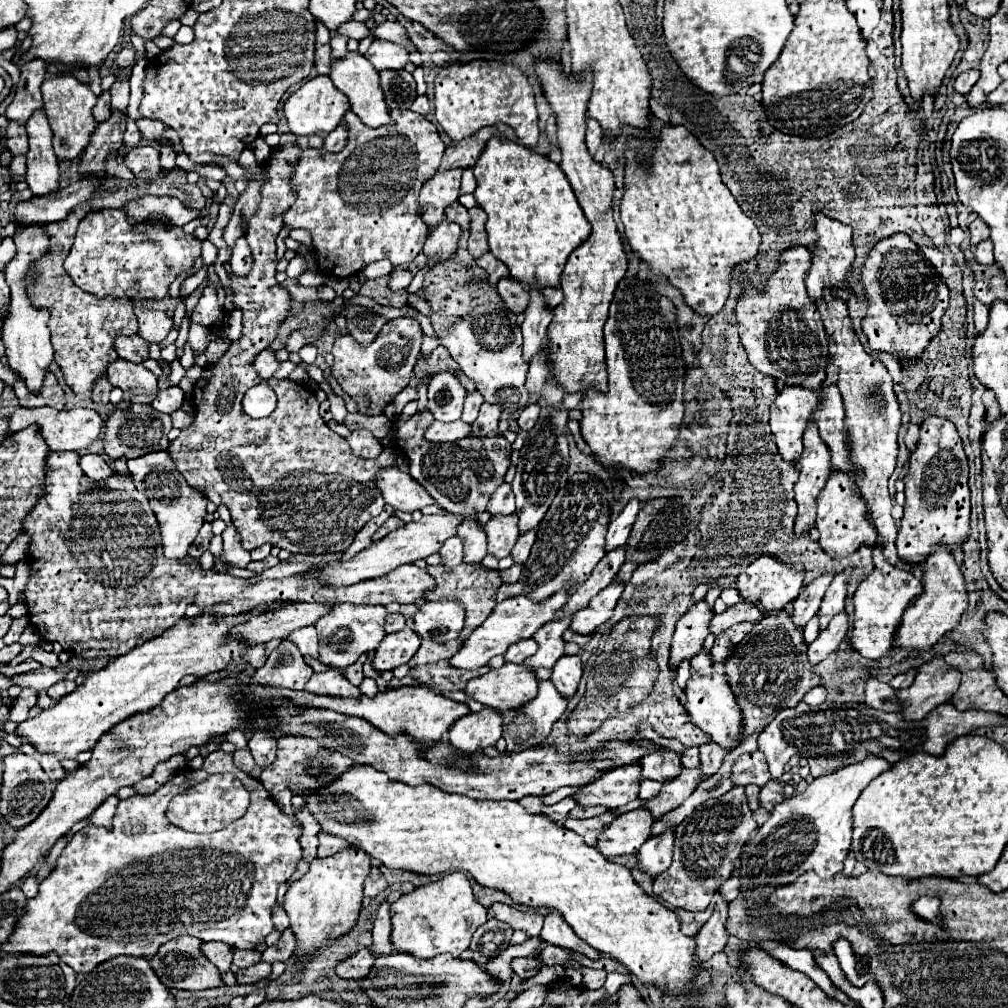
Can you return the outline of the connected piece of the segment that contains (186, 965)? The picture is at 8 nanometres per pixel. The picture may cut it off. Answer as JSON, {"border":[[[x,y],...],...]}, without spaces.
{"border":[[[185,935],[185,937],[177,937],[173,941],[167,941],[165,945],[159,947],[157,955],[153,955],[153,959],[151,959],[151,967],[153,967],[153,971],[157,971],[157,977],[161,979],[161,983],[165,983],[165,987],[189,989],[189,991],[223,987],[221,977],[219,977],[219,969],[201,955],[199,945],[201,945],[199,939]]]}

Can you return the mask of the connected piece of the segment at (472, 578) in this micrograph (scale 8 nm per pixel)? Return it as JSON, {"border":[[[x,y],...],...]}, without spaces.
{"border":[[[461,563],[457,567],[445,567],[445,565],[435,565],[435,567],[427,567],[425,569],[429,575],[433,575],[435,579],[435,587],[433,591],[425,591],[425,597],[428,601],[437,601],[443,597],[455,597],[457,598],[465,611],[467,611],[467,619],[465,619],[465,627],[459,635],[459,639],[467,639],[473,629],[477,629],[493,611],[493,607],[497,605],[495,603],[495,597],[497,597],[497,589],[501,587],[501,577],[499,577],[499,571],[489,571],[485,569],[483,565],[467,565],[467,563]]]}

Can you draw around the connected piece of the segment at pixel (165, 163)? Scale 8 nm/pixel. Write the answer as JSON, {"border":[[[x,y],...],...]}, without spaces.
{"border":[[[159,145],[161,151],[161,171],[169,171],[175,167],[175,151],[171,145]]]}

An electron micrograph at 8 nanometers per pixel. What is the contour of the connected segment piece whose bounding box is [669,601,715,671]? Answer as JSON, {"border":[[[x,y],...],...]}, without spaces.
{"border":[[[699,601],[679,619],[671,639],[671,655],[669,655],[671,671],[677,671],[677,667],[683,661],[695,657],[701,651],[701,645],[709,635],[709,619],[713,615],[715,613],[709,609],[709,605],[705,601]]]}

